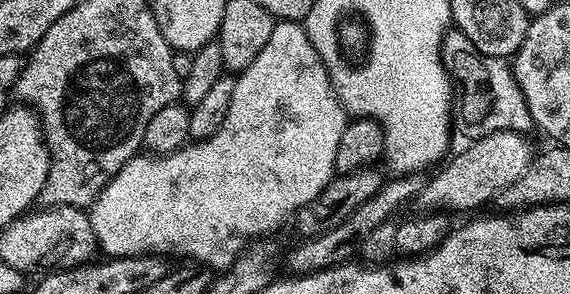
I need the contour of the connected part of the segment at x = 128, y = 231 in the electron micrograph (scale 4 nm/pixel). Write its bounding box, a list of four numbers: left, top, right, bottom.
[88,20,348,271]

